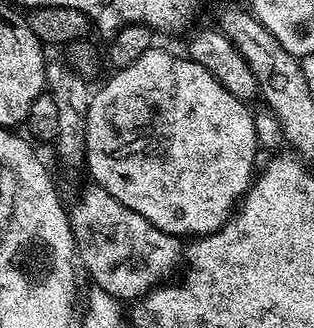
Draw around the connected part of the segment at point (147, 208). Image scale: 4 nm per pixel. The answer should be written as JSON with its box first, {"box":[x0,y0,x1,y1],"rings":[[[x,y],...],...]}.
{"box":[89,47,259,239],"rings":[[[158,47],[148,49],[130,66],[118,68],[113,74],[114,77],[109,81],[109,145],[102,147],[101,161],[90,163],[89,173],[93,176],[90,178],[99,188],[107,191],[107,195],[115,195],[115,199],[119,199],[123,207],[131,207],[131,211],[143,215],[147,223],[182,239],[203,237],[207,233],[214,233],[216,229],[222,229],[233,216],[241,198],[253,184],[255,176],[253,164],[257,161],[259,146],[250,106],[244,101],[235,99],[235,95],[231,95],[231,91],[227,91],[227,87],[223,87],[223,83],[219,83],[219,79],[211,75],[211,71],[207,71],[207,67],[199,67],[199,63],[190,61],[185,55],[172,57],[167,50]]]}

